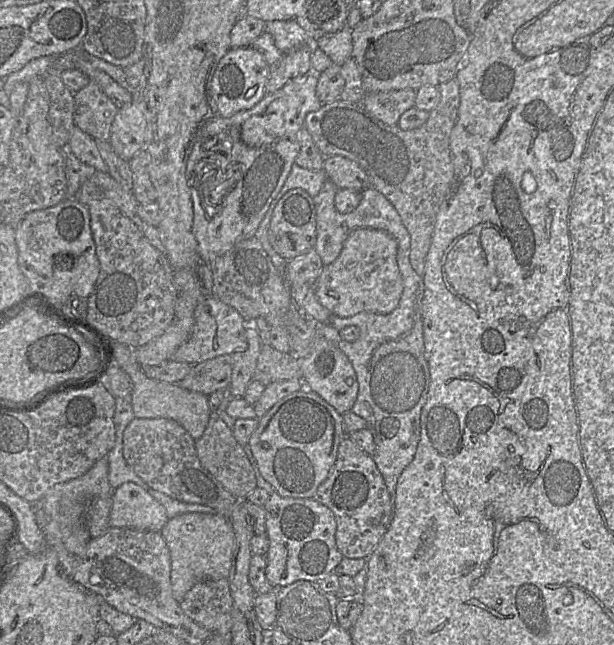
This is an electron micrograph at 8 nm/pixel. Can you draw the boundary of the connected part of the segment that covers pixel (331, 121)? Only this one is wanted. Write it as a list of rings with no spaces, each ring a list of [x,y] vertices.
[[[455,77],[437,87],[440,92],[438,105],[429,112],[426,122],[415,129],[403,130],[397,125],[387,125],[366,111],[361,102],[346,102],[341,99],[309,112],[304,122],[304,128],[324,157],[343,156],[357,163],[366,172],[369,185],[393,205],[410,236],[410,264],[422,278],[436,220],[453,181],[450,137],[460,105],[459,83]]]

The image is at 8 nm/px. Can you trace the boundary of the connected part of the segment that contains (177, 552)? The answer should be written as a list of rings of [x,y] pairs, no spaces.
[[[185,513],[168,519],[161,530],[171,555],[171,585],[180,603],[187,592],[203,580],[227,578],[234,548],[234,531],[229,519],[215,513]]]

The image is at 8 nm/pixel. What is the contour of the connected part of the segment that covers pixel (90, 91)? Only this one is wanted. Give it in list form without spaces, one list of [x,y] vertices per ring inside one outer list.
[[[91,80],[73,97],[74,125],[95,140],[109,141],[110,128],[119,108]]]

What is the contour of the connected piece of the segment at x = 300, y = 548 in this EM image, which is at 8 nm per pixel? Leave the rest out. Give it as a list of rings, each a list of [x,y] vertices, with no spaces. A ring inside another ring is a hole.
[[[273,491],[263,508],[269,540],[265,576],[275,589],[298,580],[319,582],[334,571],[343,555],[335,543],[336,521],[328,507],[313,498],[282,497]]]

